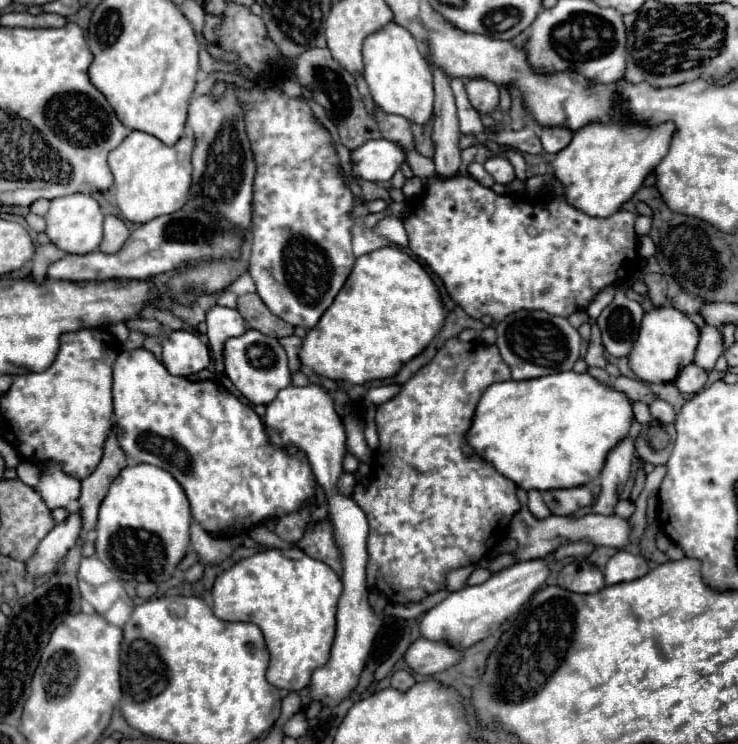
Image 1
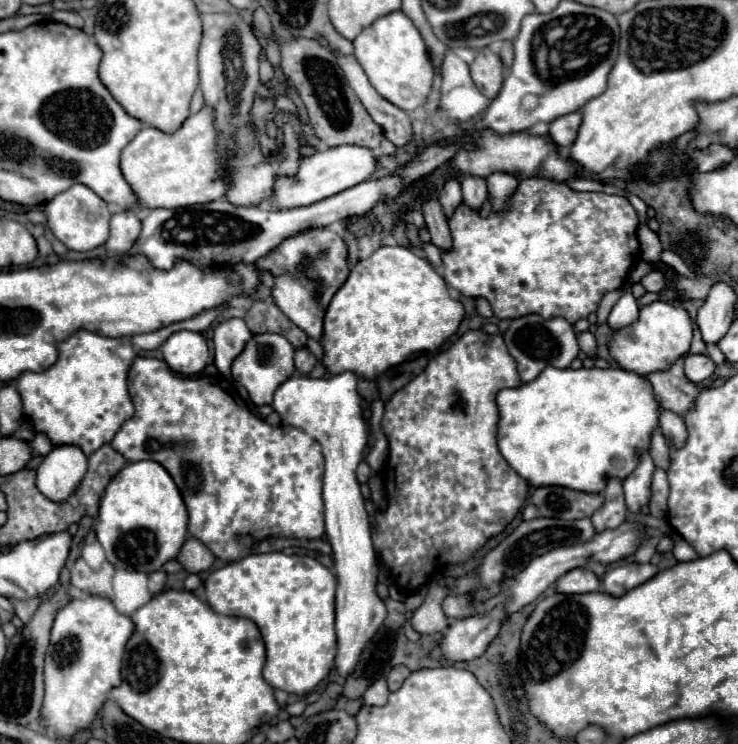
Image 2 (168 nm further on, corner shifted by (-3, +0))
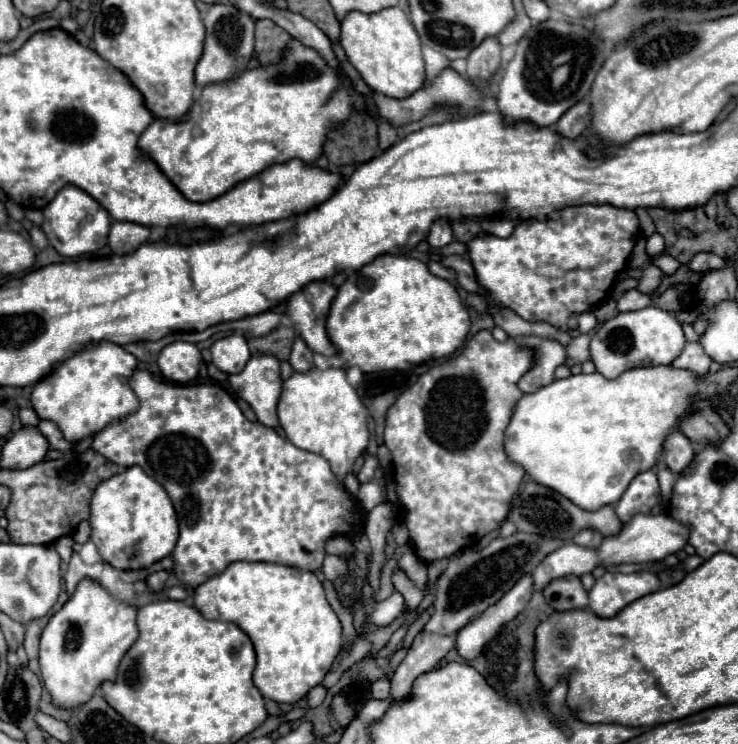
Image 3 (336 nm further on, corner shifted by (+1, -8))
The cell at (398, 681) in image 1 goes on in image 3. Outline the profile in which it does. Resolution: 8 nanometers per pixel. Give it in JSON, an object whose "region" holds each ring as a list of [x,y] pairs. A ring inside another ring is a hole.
{"region":[[[375,680],[375,682],[371,682],[369,694],[371,694],[371,698],[379,698],[379,700],[389,696],[389,680]]]}

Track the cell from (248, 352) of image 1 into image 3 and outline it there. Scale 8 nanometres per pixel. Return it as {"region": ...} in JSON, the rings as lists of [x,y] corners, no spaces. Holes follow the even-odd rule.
{"region":[[[253,356],[239,374],[229,376],[229,384],[253,408],[253,412],[257,414],[257,420],[261,424],[265,424],[269,428],[279,428],[277,402],[279,402],[281,384],[283,384],[283,380],[279,378],[279,360],[273,360],[273,356]]]}

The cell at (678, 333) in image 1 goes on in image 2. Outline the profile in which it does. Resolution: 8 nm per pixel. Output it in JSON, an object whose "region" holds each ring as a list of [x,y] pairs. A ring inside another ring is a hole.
{"region":[[[657,300],[641,308],[637,324],[621,328],[621,332],[613,332],[613,338],[609,340],[609,350],[621,368],[645,376],[651,372],[669,370],[677,358],[689,352],[691,340],[693,340],[693,322],[687,310],[677,304],[667,304]]]}

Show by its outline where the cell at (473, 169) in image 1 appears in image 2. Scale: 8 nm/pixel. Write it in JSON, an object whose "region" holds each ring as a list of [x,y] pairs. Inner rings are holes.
{"region":[[[467,176],[461,180],[463,202],[471,208],[481,208],[487,198],[487,182],[481,176]]]}

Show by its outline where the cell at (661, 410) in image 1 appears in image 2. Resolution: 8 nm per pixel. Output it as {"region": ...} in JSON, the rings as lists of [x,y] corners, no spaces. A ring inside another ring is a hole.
{"region":[[[661,410],[659,412],[659,428],[671,446],[685,442],[685,422],[679,414],[669,412],[669,410]]]}

